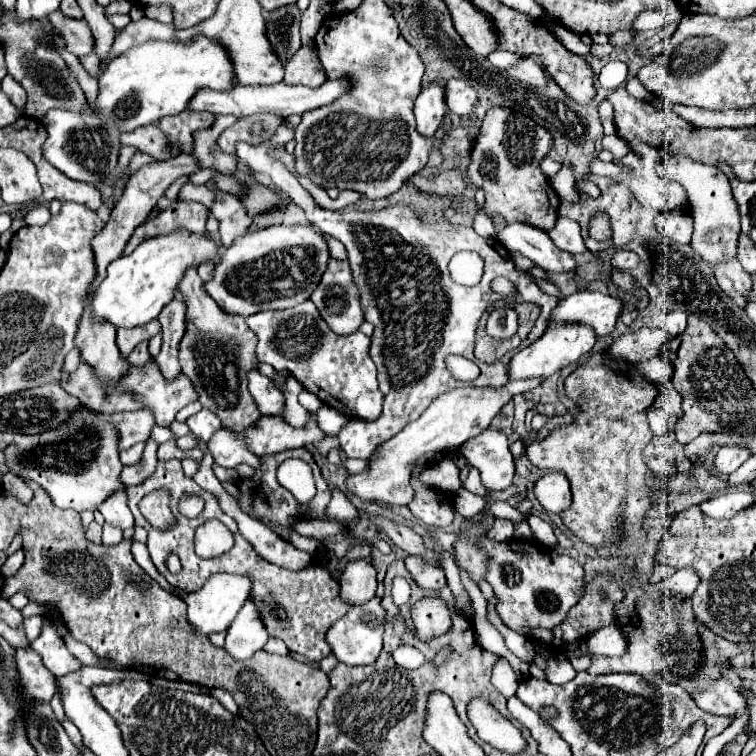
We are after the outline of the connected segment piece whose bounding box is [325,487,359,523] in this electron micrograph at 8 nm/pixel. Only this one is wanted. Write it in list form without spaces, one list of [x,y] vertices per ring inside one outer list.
[[[331,487],[331,491],[333,491],[333,499],[331,499],[331,503],[327,505],[327,515],[331,517],[331,519],[335,519],[335,521],[339,521],[339,523],[349,523],[349,521],[353,521],[355,517],[359,517],[359,513],[357,513],[357,509],[337,491],[337,489],[333,489]]]

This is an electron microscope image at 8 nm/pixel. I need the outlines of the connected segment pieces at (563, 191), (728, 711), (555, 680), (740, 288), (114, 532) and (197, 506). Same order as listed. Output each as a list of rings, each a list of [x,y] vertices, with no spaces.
[[[563,165],[557,175],[549,177],[549,183],[561,197],[565,197],[569,201],[577,201],[574,172],[570,167]]]
[[[725,679],[715,681],[709,691],[697,693],[695,703],[703,711],[709,711],[709,713],[721,715],[721,717],[735,717],[741,709],[747,707],[743,693]]]
[[[559,655],[559,659],[547,659],[545,667],[545,677],[553,685],[565,685],[571,679],[575,679],[575,669],[571,667],[569,659],[565,655]]]
[[[737,259],[725,263],[725,265],[719,265],[713,269],[715,273],[715,279],[719,283],[719,287],[739,305],[739,307],[745,307],[747,305],[747,299],[745,299],[745,293],[749,293],[751,289],[751,277],[749,273],[741,267],[741,263]]]
[[[107,523],[103,525],[103,545],[115,545],[123,539],[123,531],[121,529],[115,529],[115,527],[109,527]]]
[[[198,495],[183,496],[178,504],[179,513],[188,518],[197,517],[204,508],[205,502]]]

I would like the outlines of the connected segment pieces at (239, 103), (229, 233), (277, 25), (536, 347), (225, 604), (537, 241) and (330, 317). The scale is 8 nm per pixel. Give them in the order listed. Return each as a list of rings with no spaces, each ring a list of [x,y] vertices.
[[[339,79],[339,81],[329,81],[329,83],[323,83],[323,87],[317,87],[317,89],[311,89],[311,87],[293,87],[293,85],[287,85],[287,83],[275,83],[275,85],[237,85],[233,89],[227,89],[227,91],[213,91],[213,89],[199,89],[187,109],[189,111],[209,111],[213,115],[225,115],[225,113],[231,113],[235,117],[245,117],[245,115],[253,115],[253,113],[275,113],[275,115],[283,115],[283,117],[289,117],[293,113],[297,115],[303,115],[305,111],[311,111],[311,109],[317,109],[321,105],[327,105],[331,101],[335,101],[343,91],[347,91],[351,83],[347,79]]]
[[[209,179],[205,185],[213,189],[213,193],[217,195],[215,205],[211,207],[211,213],[219,219],[219,225],[221,225],[219,235],[221,235],[223,247],[229,247],[235,241],[235,237],[247,233],[253,219],[247,215],[247,209],[239,197],[235,197],[233,193],[219,191],[213,179]]]
[[[297,3],[283,5],[269,13],[267,19],[267,39],[275,51],[275,55],[285,63],[289,61],[301,47],[299,25],[301,25],[301,9]]]
[[[583,325],[551,327],[551,331],[545,331],[545,335],[539,341],[531,343],[529,347],[525,347],[513,355],[513,359],[509,361],[509,381],[531,379],[531,377],[547,379],[555,371],[563,369],[565,365],[577,363],[583,355],[587,355],[591,351],[593,343],[595,343],[595,333],[589,327],[583,327]]]
[[[219,573],[219,575],[213,575],[199,591],[185,595],[187,621],[193,629],[193,633],[199,637],[209,637],[211,633],[225,631],[231,625],[231,621],[235,619],[235,615],[239,613],[239,607],[243,607],[243,603],[247,601],[249,591],[251,591],[251,583],[247,577]]]
[[[507,225],[497,233],[497,239],[511,253],[521,253],[547,273],[571,273],[577,269],[577,261],[571,253],[555,247],[545,231],[531,225]]]
[[[329,259],[327,271],[311,295],[311,301],[337,335],[349,335],[363,323],[359,291],[351,279],[351,267],[347,259]]]

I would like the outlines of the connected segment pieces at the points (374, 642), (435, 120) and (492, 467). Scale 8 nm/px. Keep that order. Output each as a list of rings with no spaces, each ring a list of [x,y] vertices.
[[[373,599],[371,603],[363,603],[363,607],[351,607],[345,617],[335,621],[327,631],[327,643],[331,647],[331,653],[337,657],[339,663],[345,665],[371,665],[381,653],[381,641],[383,641],[383,621],[385,611],[381,607],[381,599]]]
[[[431,81],[427,83],[417,101],[415,101],[415,117],[417,117],[417,131],[421,135],[435,135],[439,129],[443,115],[447,113],[447,103],[445,103],[445,81]]]
[[[489,427],[475,439],[463,443],[461,453],[475,469],[479,469],[481,483],[487,491],[501,491],[511,487],[515,463],[505,433]]]

